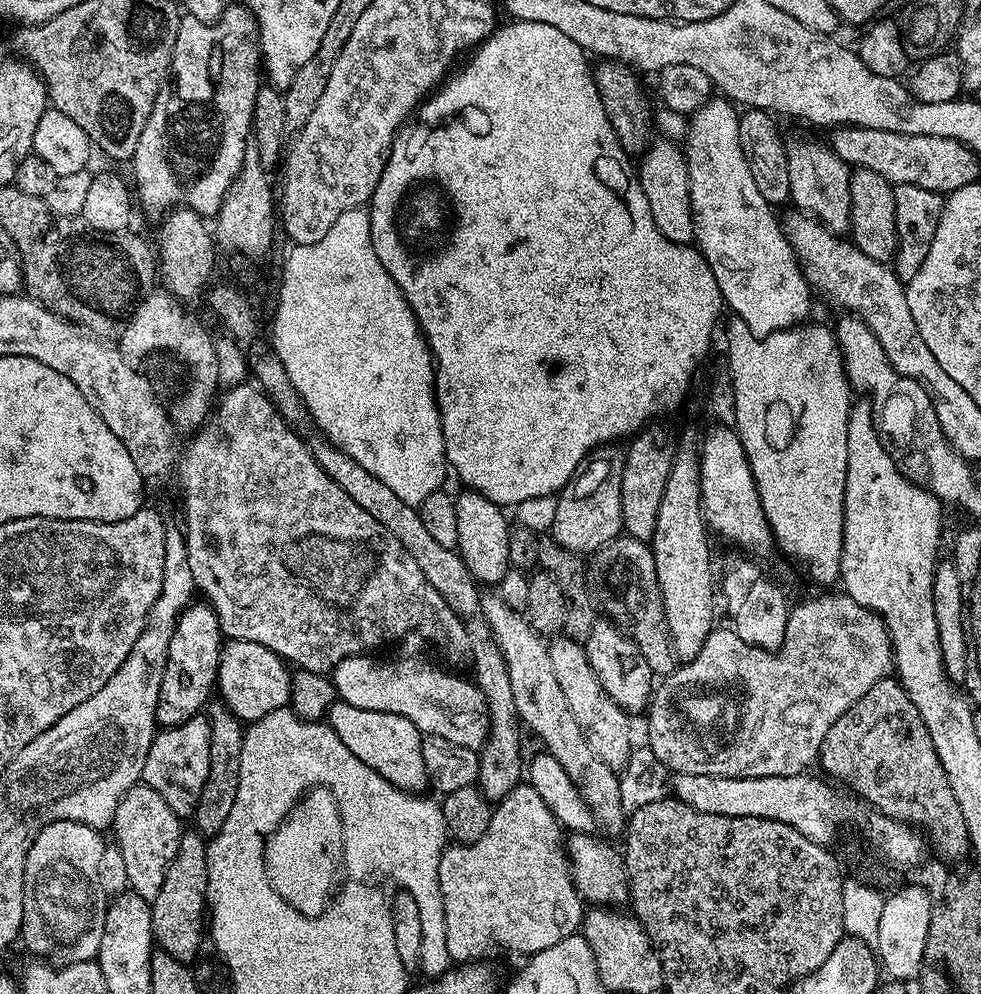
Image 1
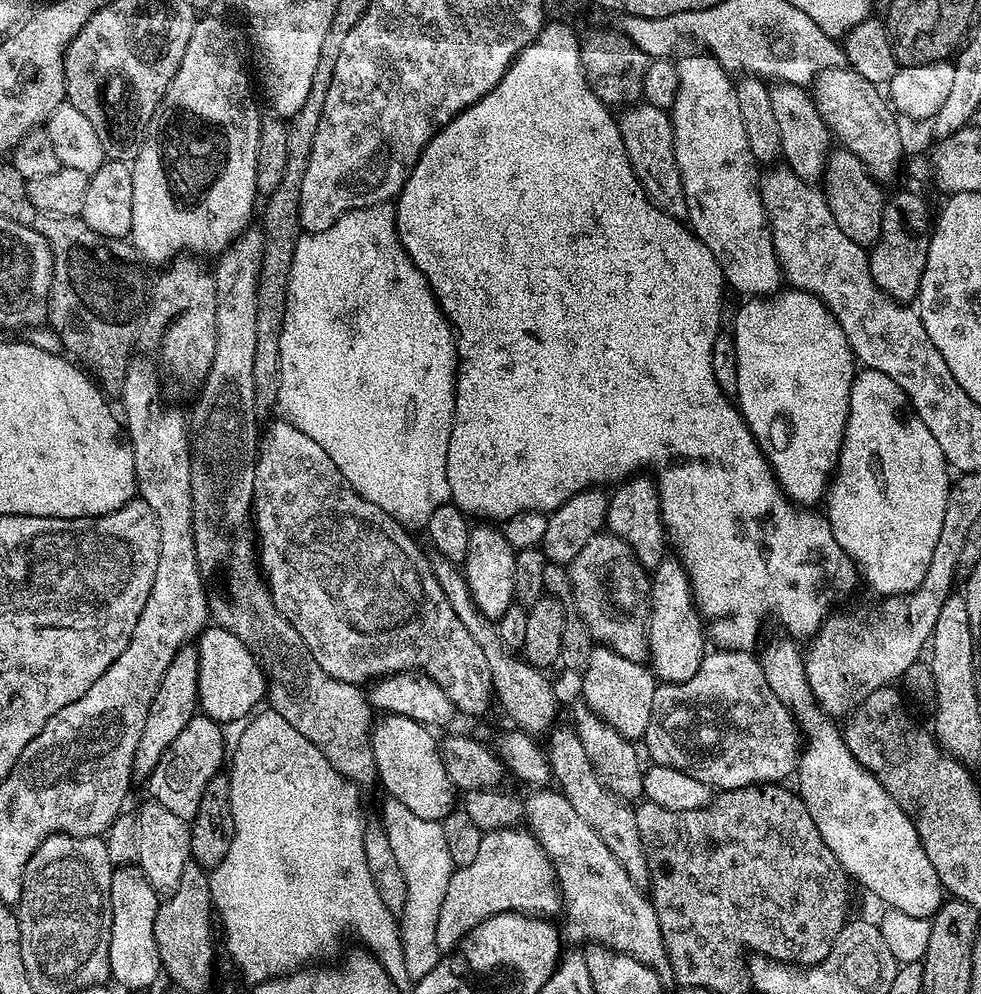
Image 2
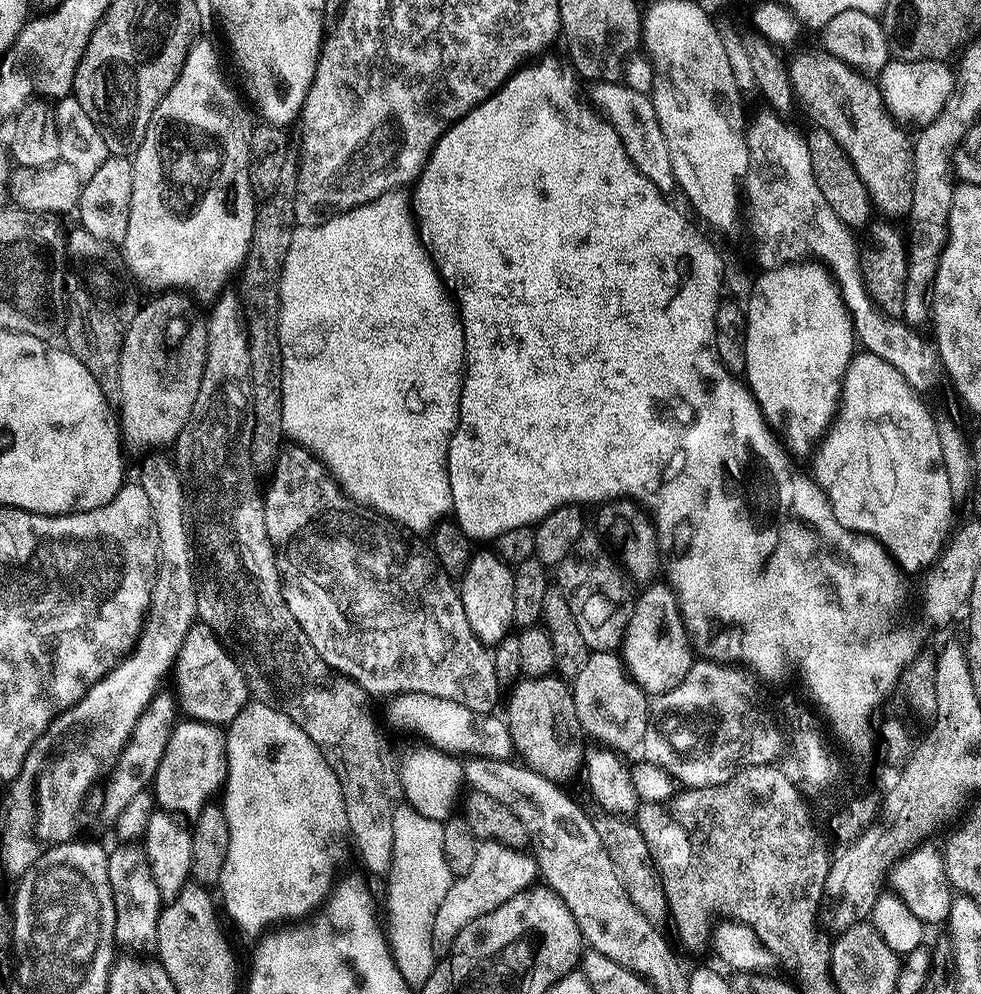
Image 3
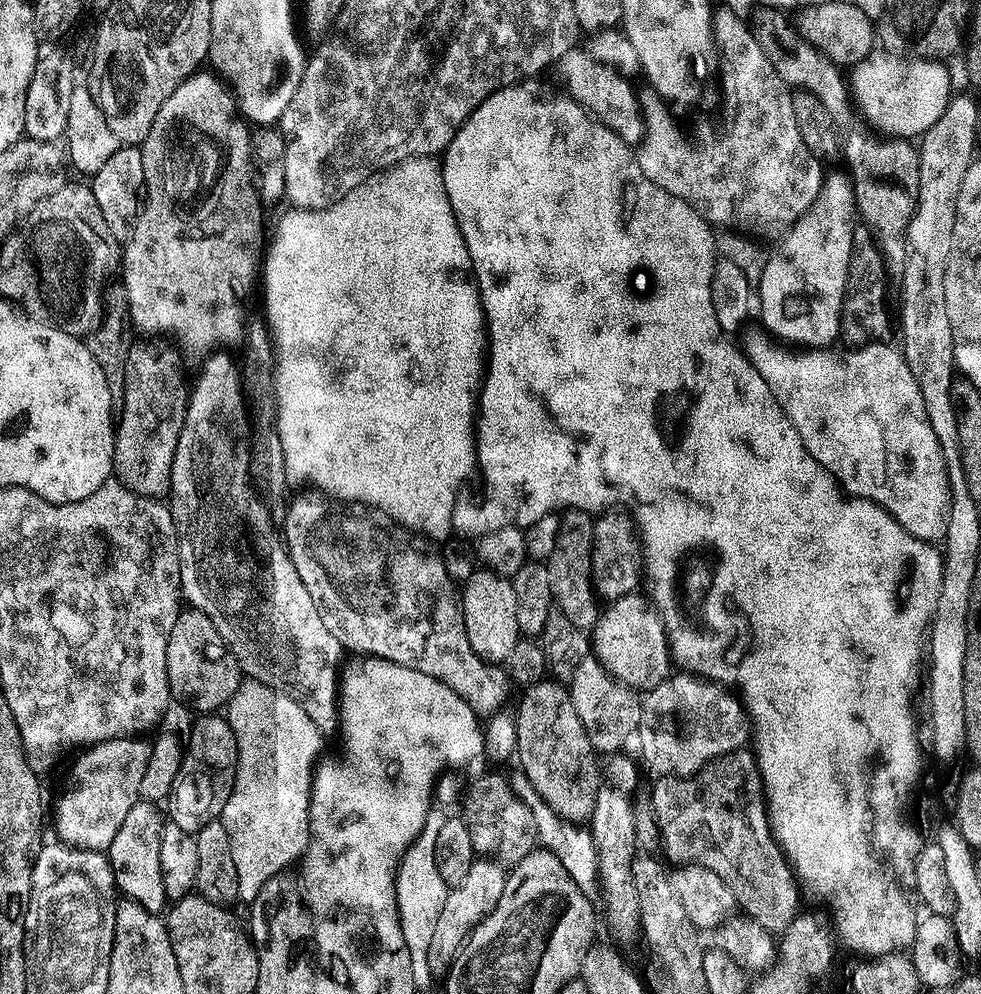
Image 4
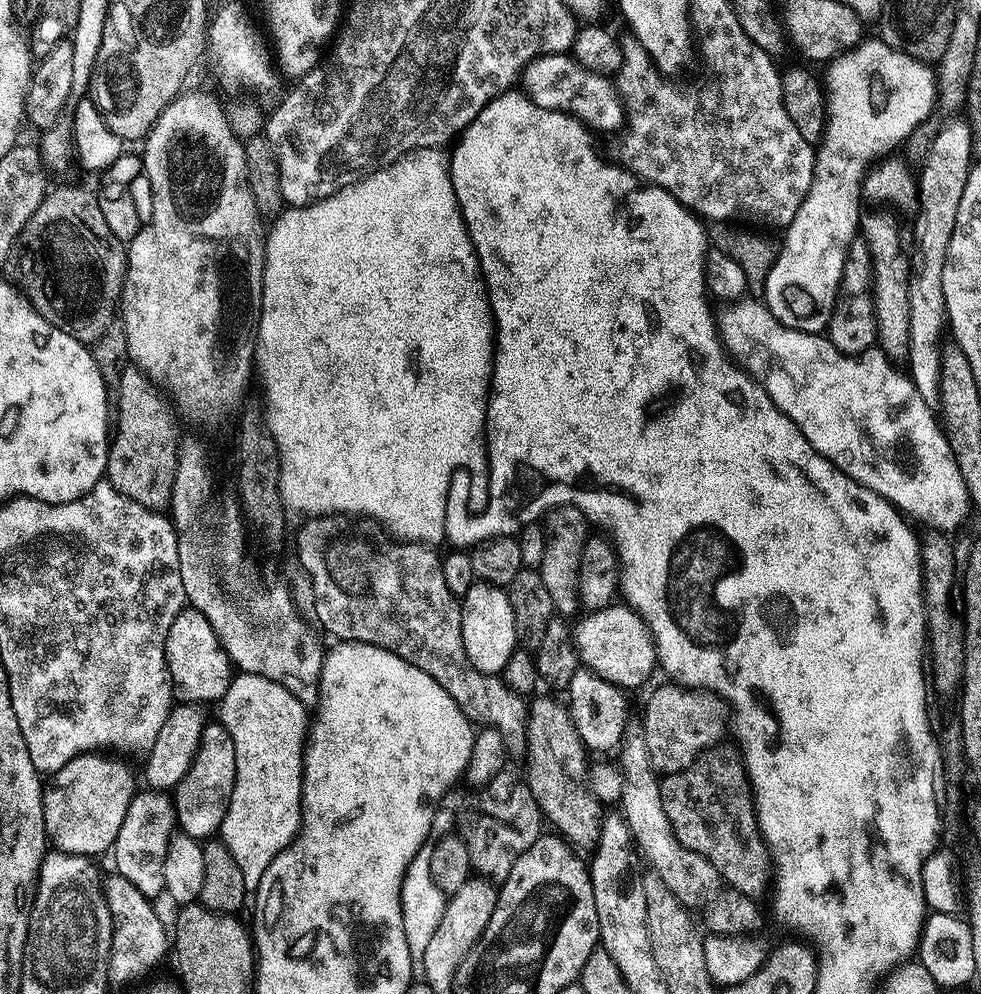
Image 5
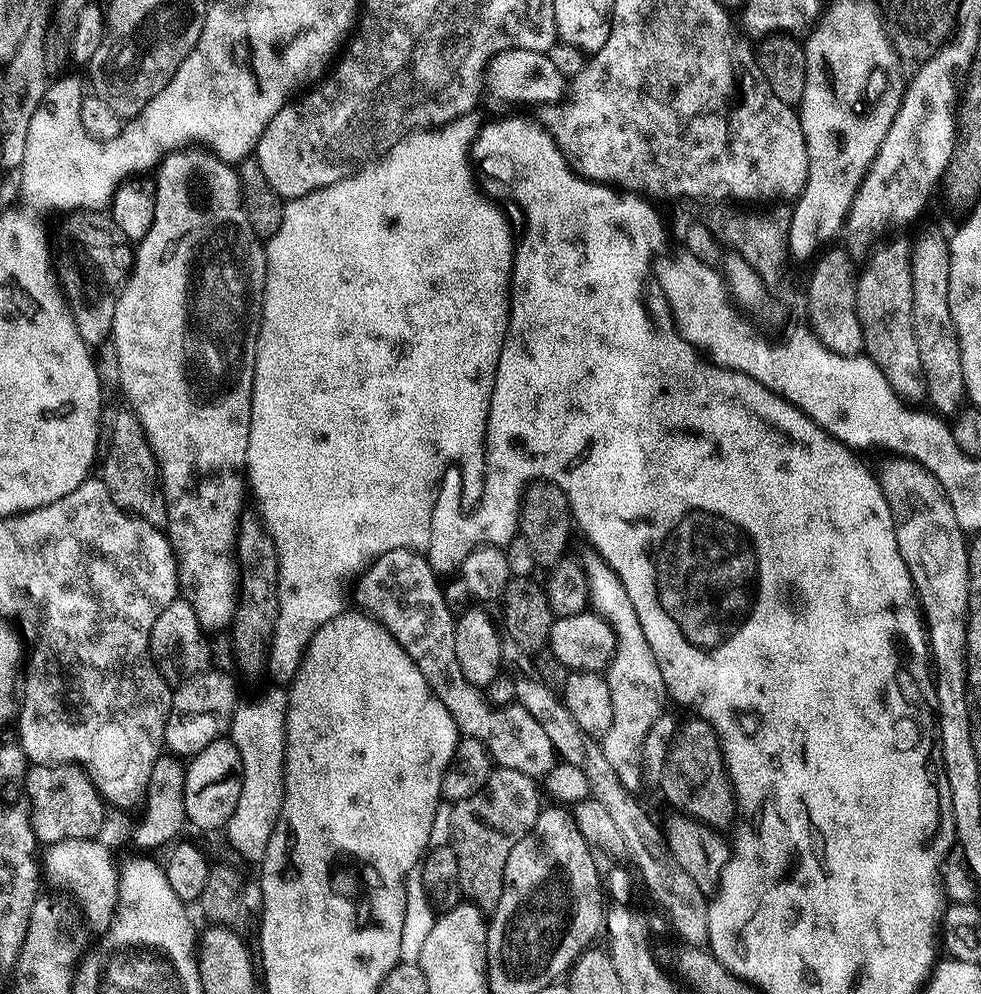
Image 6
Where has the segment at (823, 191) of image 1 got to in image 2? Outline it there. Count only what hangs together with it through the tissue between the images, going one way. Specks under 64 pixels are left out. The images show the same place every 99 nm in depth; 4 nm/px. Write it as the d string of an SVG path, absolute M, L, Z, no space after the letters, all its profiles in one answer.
M777 83L770 91L770 103L774 106L774 119L778 121L783 161L804 180L819 181L824 174L824 163L828 161L830 128L819 116L813 97L801 85Z

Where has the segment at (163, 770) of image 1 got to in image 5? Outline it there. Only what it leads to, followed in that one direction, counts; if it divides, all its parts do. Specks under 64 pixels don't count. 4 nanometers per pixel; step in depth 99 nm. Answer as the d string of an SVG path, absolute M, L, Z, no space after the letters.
M208 722L204 725L204 732L201 734L201 742L194 754L192 765L174 789L174 807L179 831L198 841L203 841L204 836L215 837L219 833L220 823L224 821L235 781L234 738L230 738L223 724Z

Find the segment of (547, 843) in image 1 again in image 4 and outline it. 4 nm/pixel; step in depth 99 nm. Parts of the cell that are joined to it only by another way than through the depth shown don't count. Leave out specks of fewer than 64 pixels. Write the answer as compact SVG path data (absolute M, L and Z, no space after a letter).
M477 858L472 861L466 878L458 882L456 888L448 889L448 897L442 905L442 910L435 923L434 934L431 935L429 950L429 966L433 977L447 977L448 969L456 961L460 948L488 915L498 906L498 898L502 898L502 890L508 881L505 865L497 864L495 860Z

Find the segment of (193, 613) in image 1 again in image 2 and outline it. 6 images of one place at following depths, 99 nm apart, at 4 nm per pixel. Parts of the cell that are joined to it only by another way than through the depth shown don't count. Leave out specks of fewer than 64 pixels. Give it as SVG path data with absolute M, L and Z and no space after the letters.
M185 646L174 654L170 666L166 666L166 674L156 691L156 697L150 702L146 720L136 746L136 759L132 763L133 773L140 778L146 778L158 766L162 754L174 742L174 738L182 732L186 722L197 715L198 701L198 654L195 647Z

